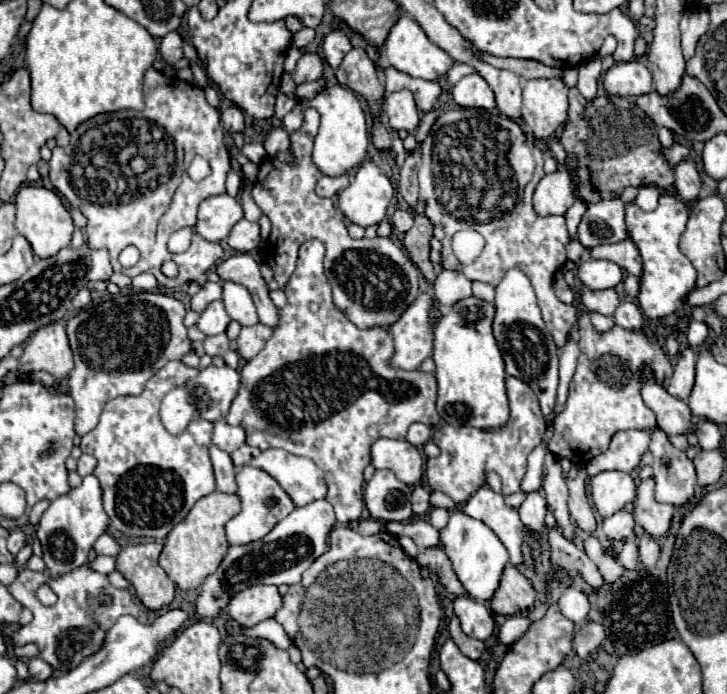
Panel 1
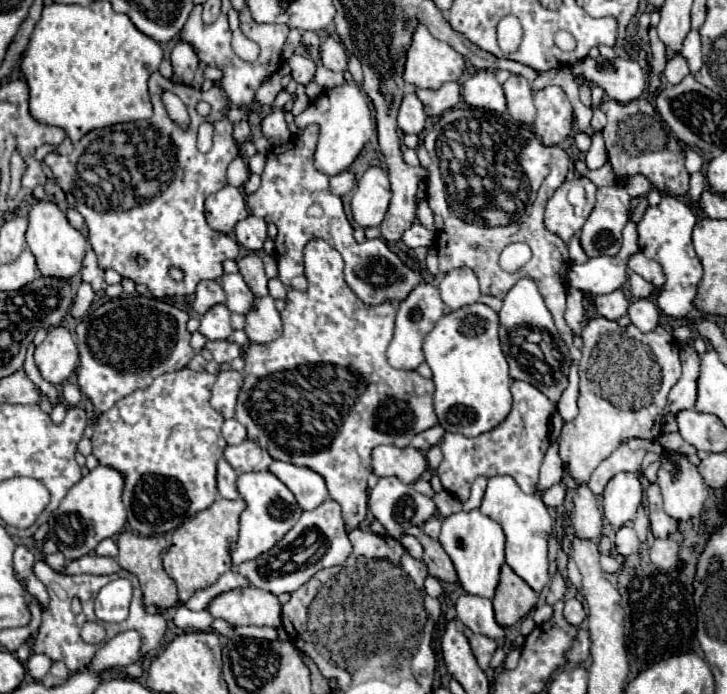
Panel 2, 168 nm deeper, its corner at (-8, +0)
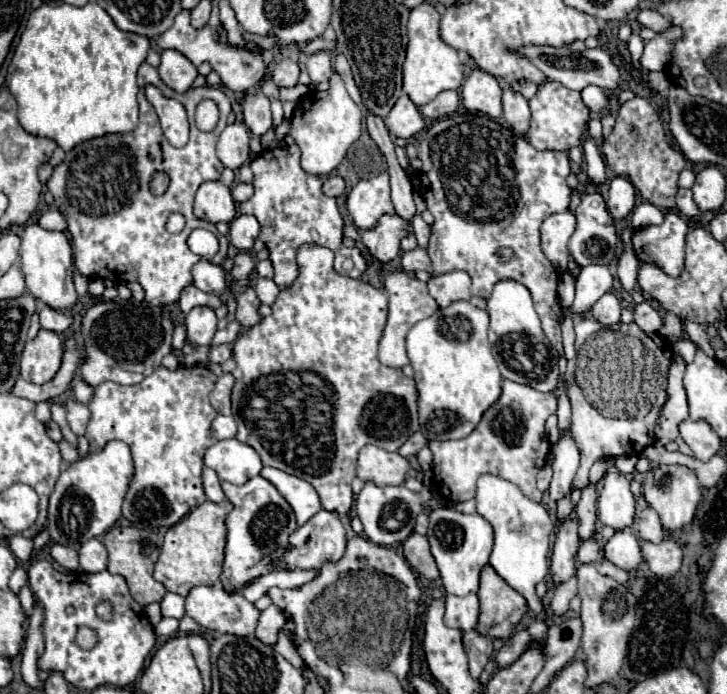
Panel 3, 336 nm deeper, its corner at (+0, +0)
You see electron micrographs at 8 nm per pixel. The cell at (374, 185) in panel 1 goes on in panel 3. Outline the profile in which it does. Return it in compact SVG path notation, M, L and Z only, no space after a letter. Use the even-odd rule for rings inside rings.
M380 173L372 179L358 181L348 193L348 213L358 229L372 229L380 215L394 213L390 201L390 179L388 173Z

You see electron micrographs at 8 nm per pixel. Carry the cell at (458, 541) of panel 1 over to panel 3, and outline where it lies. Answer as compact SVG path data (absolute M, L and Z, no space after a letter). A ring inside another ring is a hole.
M440 507L430 511L430 525L428 525L428 541L432 555L438 563L442 585L446 593L452 595L468 595L468 593L478 593L480 587L480 571L488 563L490 553L492 553L492 541L494 541L494 531L492 525L480 517L478 513L464 515L452 507Z

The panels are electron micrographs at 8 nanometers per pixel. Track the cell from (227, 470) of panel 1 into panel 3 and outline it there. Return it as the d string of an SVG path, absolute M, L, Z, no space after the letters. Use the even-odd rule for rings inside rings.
M204 469L202 479L204 479L204 493L206 493L206 497L210 501L214 501L214 503L222 503L226 495L224 495L224 491L220 487L220 479L214 473L214 469Z

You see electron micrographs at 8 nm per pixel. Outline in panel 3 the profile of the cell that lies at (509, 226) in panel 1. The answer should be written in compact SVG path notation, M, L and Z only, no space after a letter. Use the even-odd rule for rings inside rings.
M458 113L458 115L450 115L450 117L444 117L440 121L436 121L422 137L422 141L418 143L418 157L420 161L424 163L422 165L422 171L420 171L420 193L422 197L426 199L426 205L428 205L428 211L434 215L434 223L432 223L432 235L430 235L430 243L428 243L428 255L430 255L430 261L432 261L432 275L444 275L444 273L450 273L454 269L464 269L468 271L468 275L472 277L472 295L476 297L484 297L488 299L490 293L492 293L492 287L496 285L496 281L502 281L502 279L514 279L522 285L528 287L528 291L532 293L532 299L534 299L534 307L536 307L536 313L540 315L540 321L542 321L542 329L546 333L546 337L550 339L552 347L558 351L558 355L564 355L564 349L562 349L562 339L560 339L560 317L562 317L562 307L558 303L558 293L556 293L556 287L558 287L558 281L560 281L560 271L554 269L554 265L550 265L548 257L542 253L542 247L540 247L540 223L556 213L556 211L562 211L570 205L570 187L566 185L566 177L570 175L570 159L566 153L562 151L538 151L534 149L524 137L518 137L514 135L508 127L502 127L500 123L492 121L490 117L482 115L482 113ZM500 247L512 247L516 257L508 263L500 263L496 259L496 251Z

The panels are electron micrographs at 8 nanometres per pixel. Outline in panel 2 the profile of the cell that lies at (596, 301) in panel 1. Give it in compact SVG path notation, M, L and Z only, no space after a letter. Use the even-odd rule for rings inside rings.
M618 289L618 291L612 291L608 295L594 297L594 305L596 305L598 315L602 315L602 317L606 317L610 321L618 321L620 317L626 315L630 303L626 301L624 293Z

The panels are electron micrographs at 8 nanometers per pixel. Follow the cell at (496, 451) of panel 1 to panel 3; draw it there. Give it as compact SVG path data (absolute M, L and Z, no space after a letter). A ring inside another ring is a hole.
M504 381L500 399L484 413L478 427L458 441L430 441L428 447L434 453L432 471L434 487L452 503L474 497L476 479L484 473L502 477L520 487L520 491L532 501L540 503L542 493L536 489L536 473L544 467L550 453L550 441L544 429L546 419L556 413L556 395L540 393L528 385Z

